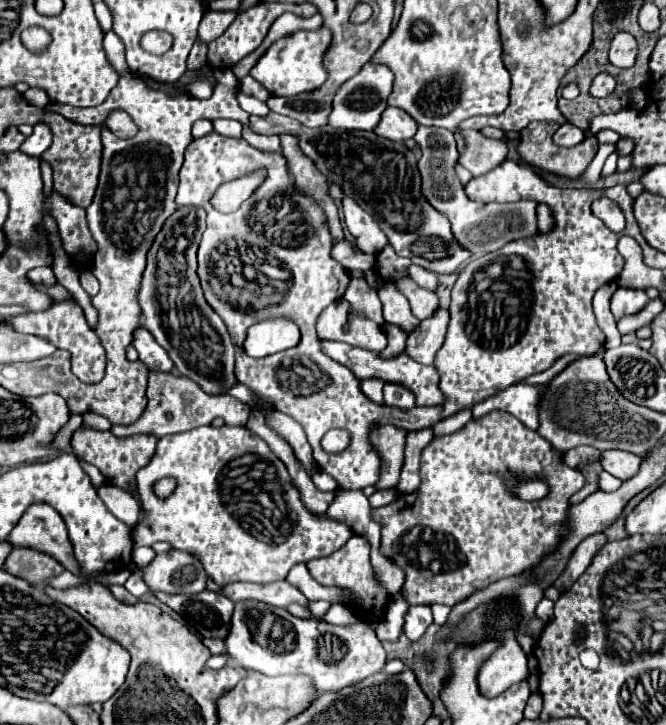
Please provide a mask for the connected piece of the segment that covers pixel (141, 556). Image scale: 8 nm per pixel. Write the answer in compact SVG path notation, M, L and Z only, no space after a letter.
M139 546L139 548L133 550L133 562L135 562L137 566L145 566L145 564L151 562L151 558L153 558L155 554L157 554L157 552L155 552L151 546Z

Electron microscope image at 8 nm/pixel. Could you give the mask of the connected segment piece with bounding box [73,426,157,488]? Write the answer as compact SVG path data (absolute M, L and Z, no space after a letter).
M83 426L73 434L75 454L79 458L83 458L85 462L97 466L109 484L123 486L123 488L125 488L125 478L135 478L135 472L149 462L149 458L153 456L155 444L157 444L157 440L149 438L149 436L113 438L111 432L97 432L97 430L83 428Z

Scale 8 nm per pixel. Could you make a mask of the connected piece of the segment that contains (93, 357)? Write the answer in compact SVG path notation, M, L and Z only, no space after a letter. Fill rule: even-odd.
M53 302L53 306L47 312L27 312L21 316L13 316L7 318L13 328L17 332L23 334L35 334L35 336L43 336L45 340L49 340L53 346L57 348L65 348L67 352L71 352L73 356L73 374L83 380L83 382L99 382L103 378L103 370L105 370L105 350L99 342L99 338L95 336L95 332L89 328L83 308L77 302Z

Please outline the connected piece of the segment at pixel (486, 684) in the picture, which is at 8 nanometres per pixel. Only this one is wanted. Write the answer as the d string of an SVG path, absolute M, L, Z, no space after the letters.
M509 638L509 642L501 646L501 650L493 652L489 660L485 660L485 664L479 670L477 682L479 682L479 690L485 696L495 698L503 694L507 688L511 688L513 684L523 682L527 676L529 676L527 654L523 652L517 640Z

